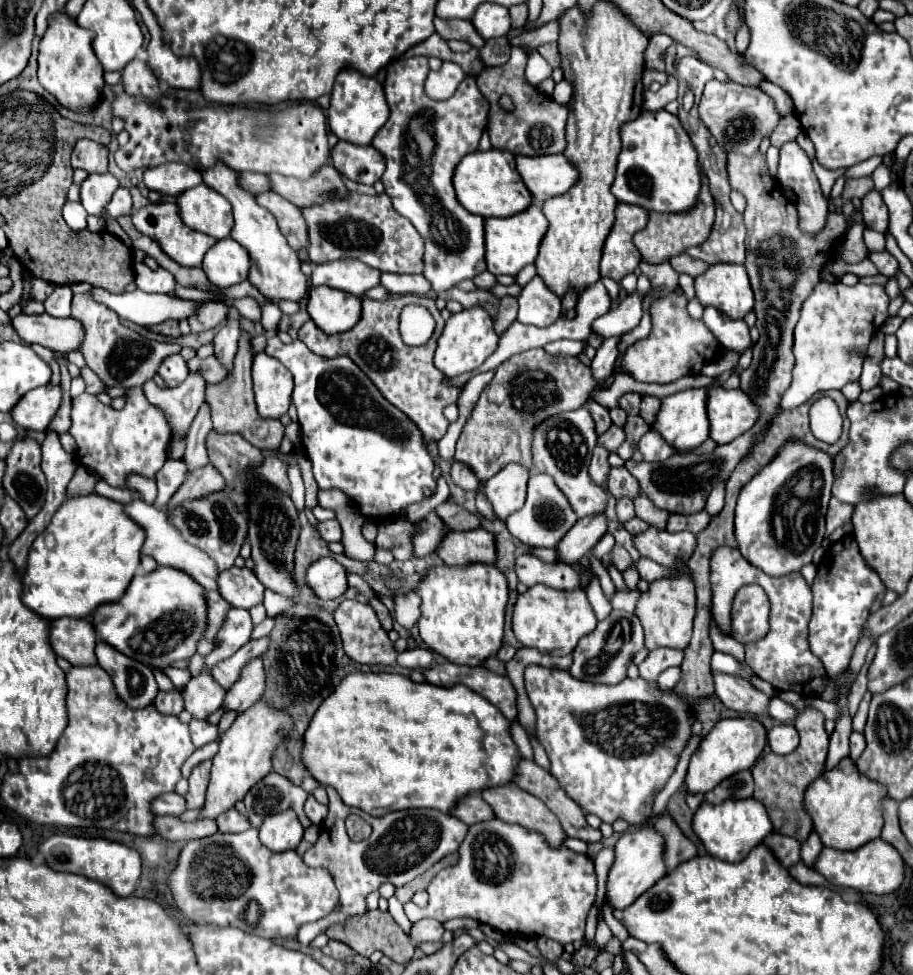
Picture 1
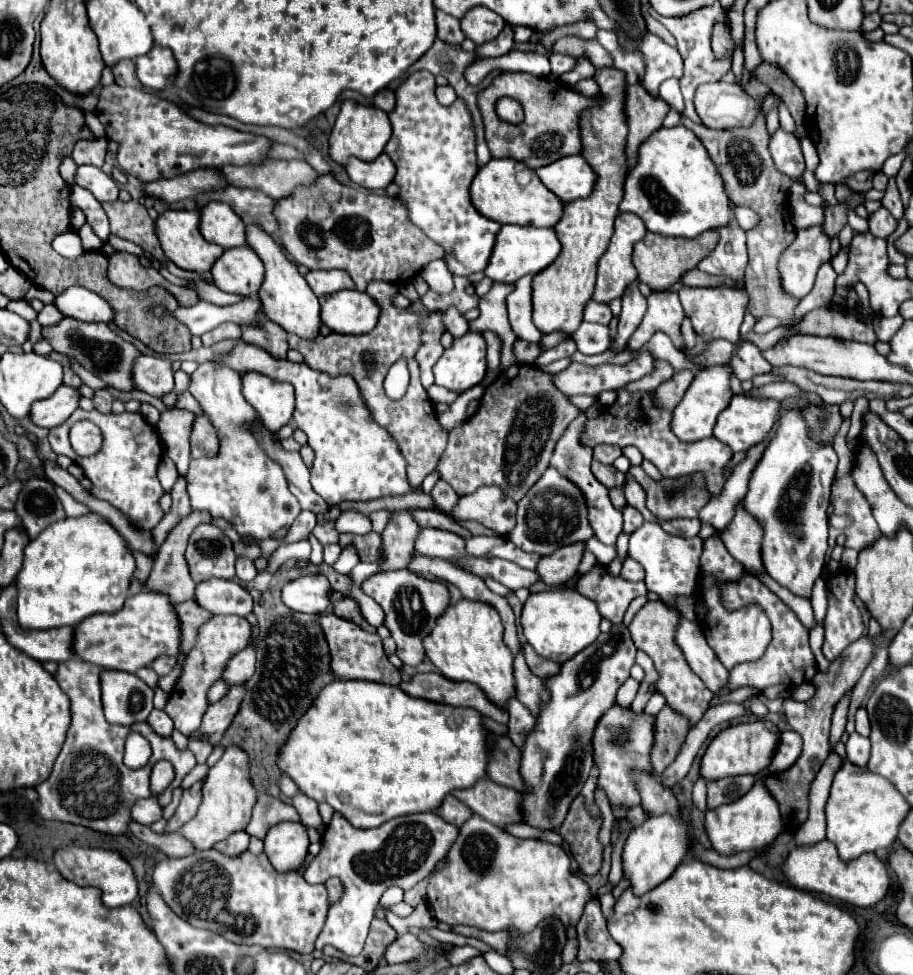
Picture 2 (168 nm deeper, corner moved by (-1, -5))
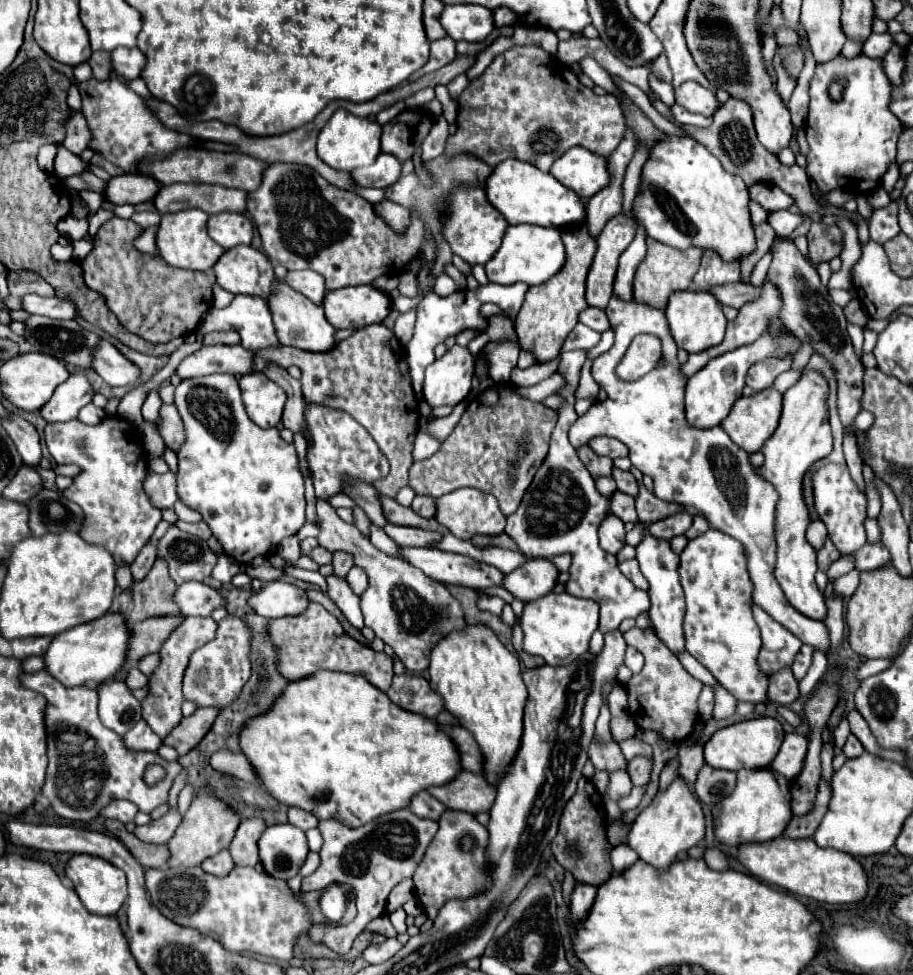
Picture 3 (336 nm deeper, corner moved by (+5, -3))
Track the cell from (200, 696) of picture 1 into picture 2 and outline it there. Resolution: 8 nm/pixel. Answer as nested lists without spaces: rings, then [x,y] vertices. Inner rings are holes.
[[[213,615],[199,629],[197,645],[187,655],[187,659],[183,663],[183,673],[181,673],[175,689],[171,691],[167,707],[165,707],[165,711],[171,715],[171,719],[175,723],[175,729],[189,735],[201,725],[201,719],[209,707],[209,699],[207,699],[209,687],[223,677],[223,671],[229,663],[227,659],[231,659],[235,653],[245,649],[249,639],[251,639],[251,625],[245,617],[239,617],[239,615]]]

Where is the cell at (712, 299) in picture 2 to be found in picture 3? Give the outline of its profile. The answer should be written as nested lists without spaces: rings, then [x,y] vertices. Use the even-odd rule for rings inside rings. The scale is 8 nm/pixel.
[[[697,291],[673,293],[673,297],[669,297],[665,317],[677,347],[679,349],[683,347],[687,353],[701,353],[713,345],[719,345],[723,341],[725,327],[727,327],[723,309],[711,293],[697,293]]]

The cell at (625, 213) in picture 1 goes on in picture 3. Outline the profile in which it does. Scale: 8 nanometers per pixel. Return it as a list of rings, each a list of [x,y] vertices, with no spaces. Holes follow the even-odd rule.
[[[621,213],[613,217],[601,235],[597,237],[597,253],[593,257],[589,275],[587,275],[587,305],[605,309],[609,297],[613,293],[613,277],[617,271],[617,259],[627,249],[629,241],[633,241],[635,221],[631,217],[623,217]]]

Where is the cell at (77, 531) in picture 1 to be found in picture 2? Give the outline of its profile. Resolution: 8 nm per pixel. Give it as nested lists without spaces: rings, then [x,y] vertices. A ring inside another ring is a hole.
[[[97,513],[67,517],[43,529],[25,547],[23,567],[17,575],[17,619],[25,629],[51,629],[79,625],[95,613],[115,613],[123,607],[135,557],[129,543]]]

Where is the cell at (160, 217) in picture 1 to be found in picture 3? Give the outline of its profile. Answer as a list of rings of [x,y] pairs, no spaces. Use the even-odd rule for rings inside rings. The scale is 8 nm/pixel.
[[[199,209],[163,215],[163,219],[159,223],[159,233],[157,233],[159,255],[173,267],[193,269],[193,271],[211,269],[219,261],[219,257],[225,253],[225,249],[207,235],[207,219],[209,219],[209,215],[205,215]]]

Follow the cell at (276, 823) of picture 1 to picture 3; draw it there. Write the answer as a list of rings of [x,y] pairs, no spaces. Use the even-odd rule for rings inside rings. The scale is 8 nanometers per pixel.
[[[291,823],[271,825],[259,839],[259,857],[263,869],[275,879],[291,879],[299,873],[309,853],[307,837]]]

